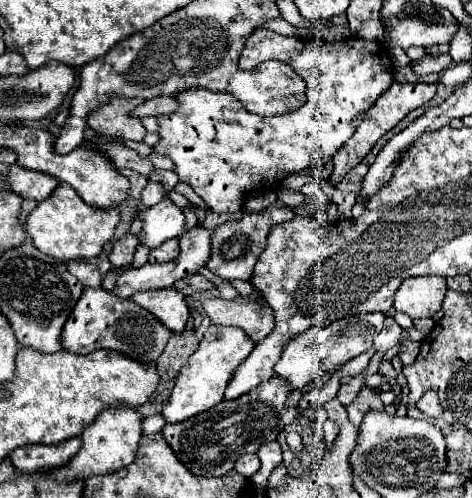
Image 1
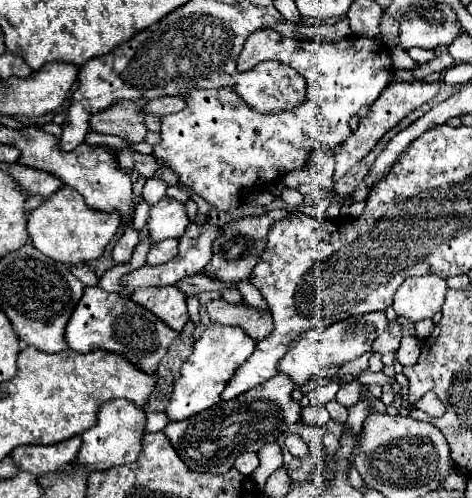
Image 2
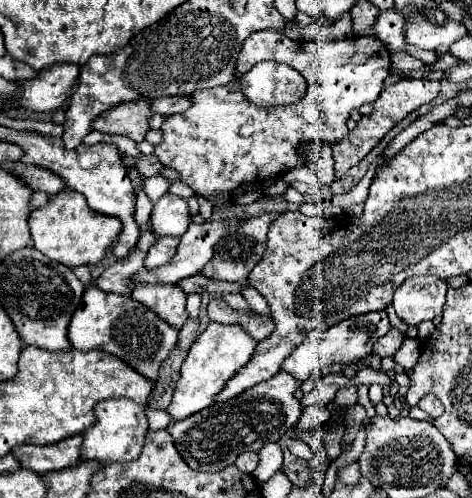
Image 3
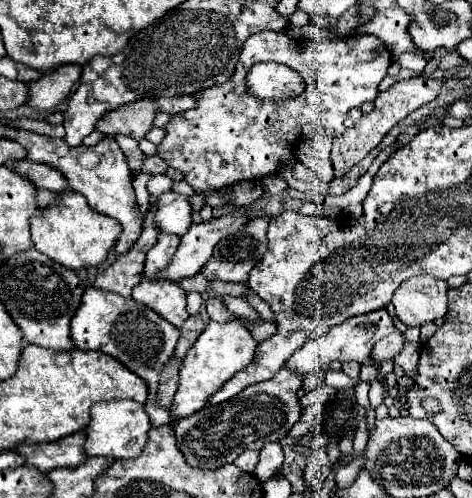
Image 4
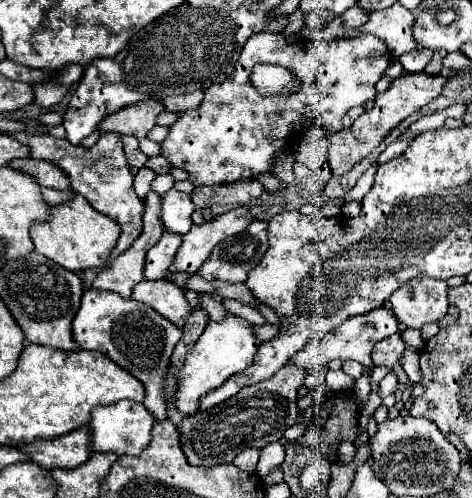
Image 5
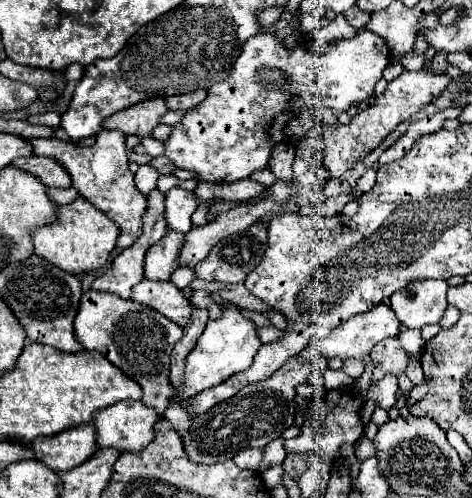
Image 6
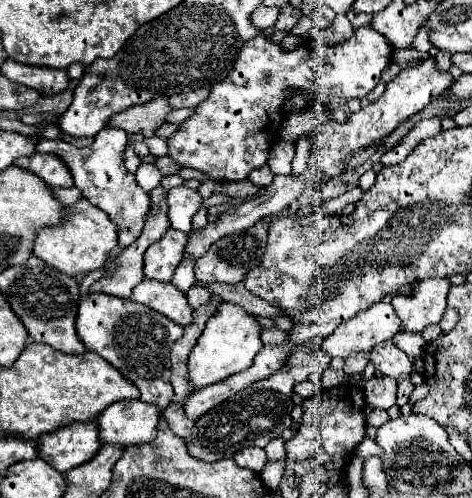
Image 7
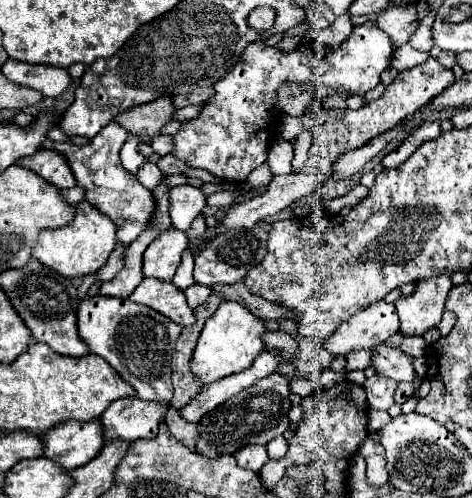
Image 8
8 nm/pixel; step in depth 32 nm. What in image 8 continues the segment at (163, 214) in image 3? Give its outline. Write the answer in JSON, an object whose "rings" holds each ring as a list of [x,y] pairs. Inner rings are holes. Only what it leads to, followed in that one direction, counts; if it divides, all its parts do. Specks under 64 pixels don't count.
{"rings":[[[190,184],[174,186],[170,192],[170,218],[178,230],[188,230],[190,222],[206,208],[206,196],[202,188]]]}

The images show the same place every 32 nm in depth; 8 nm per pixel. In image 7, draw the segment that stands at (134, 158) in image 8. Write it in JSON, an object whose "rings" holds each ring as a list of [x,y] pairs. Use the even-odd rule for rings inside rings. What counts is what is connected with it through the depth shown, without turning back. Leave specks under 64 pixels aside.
{"rings":[[[128,142],[126,150],[124,150],[124,166],[128,168],[128,172],[136,172],[140,164],[142,164],[142,158],[134,152],[134,144]]]}

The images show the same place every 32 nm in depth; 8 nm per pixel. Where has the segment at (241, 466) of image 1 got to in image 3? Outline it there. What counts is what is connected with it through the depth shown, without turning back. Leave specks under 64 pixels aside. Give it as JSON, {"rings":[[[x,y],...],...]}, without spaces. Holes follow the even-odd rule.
{"rings":[[[242,452],[234,464],[240,468],[240,472],[248,472],[250,474],[258,464],[258,454],[256,452]]]}

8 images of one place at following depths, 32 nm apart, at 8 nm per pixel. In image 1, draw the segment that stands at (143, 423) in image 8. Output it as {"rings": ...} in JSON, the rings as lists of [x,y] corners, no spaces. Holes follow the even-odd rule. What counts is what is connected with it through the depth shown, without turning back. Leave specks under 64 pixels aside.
{"rings":[[[118,404],[118,408],[106,408],[104,412],[98,414],[98,418],[82,432],[82,448],[78,454],[70,460],[60,470],[52,470],[56,480],[70,482],[76,478],[88,478],[92,474],[104,474],[104,472],[114,472],[116,468],[124,468],[134,462],[136,450],[140,446],[142,438],[142,414],[128,406],[128,404]]]}

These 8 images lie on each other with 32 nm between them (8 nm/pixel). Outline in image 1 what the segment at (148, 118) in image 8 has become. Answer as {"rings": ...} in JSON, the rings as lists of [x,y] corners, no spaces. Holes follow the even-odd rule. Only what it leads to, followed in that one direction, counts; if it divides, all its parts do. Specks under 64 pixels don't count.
{"rings":[[[124,98],[110,100],[110,104],[106,104],[104,108],[90,112],[88,126],[96,134],[142,142],[142,138],[146,136],[146,128],[142,126],[142,120],[138,116],[132,116],[132,110],[136,106],[138,100],[124,100]]]}

